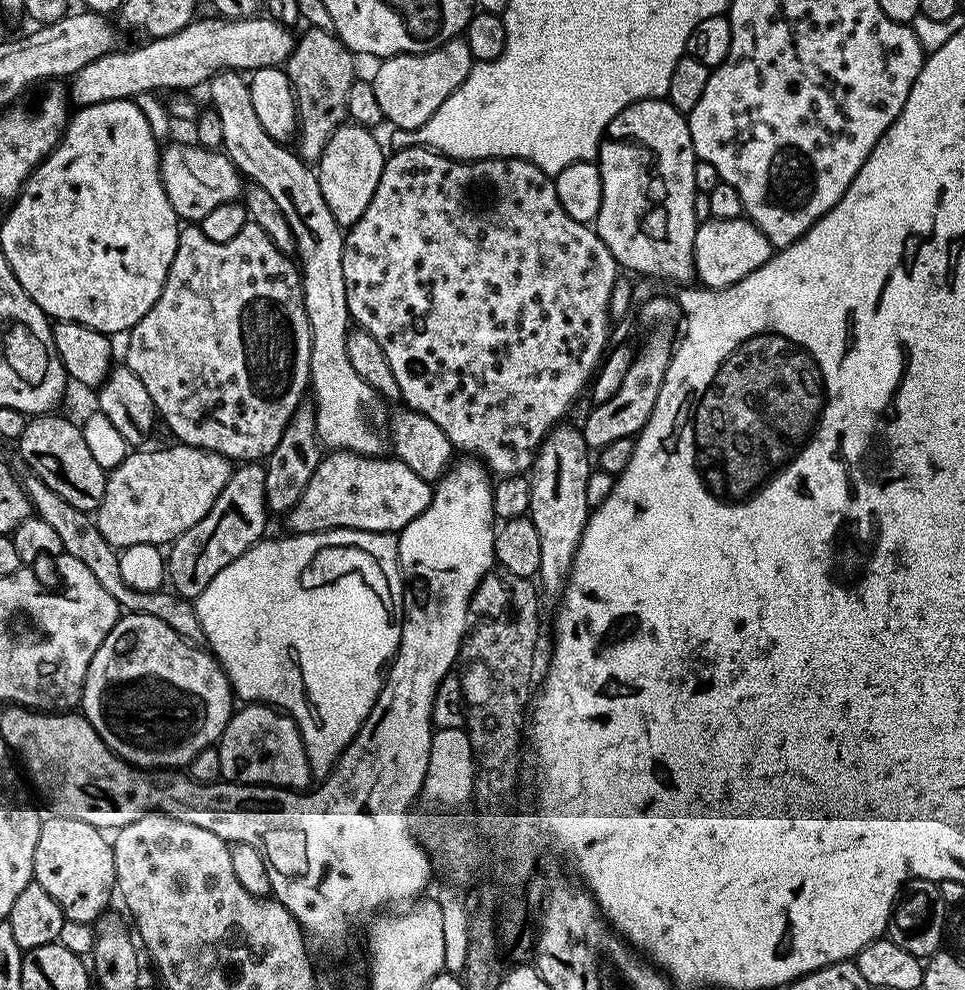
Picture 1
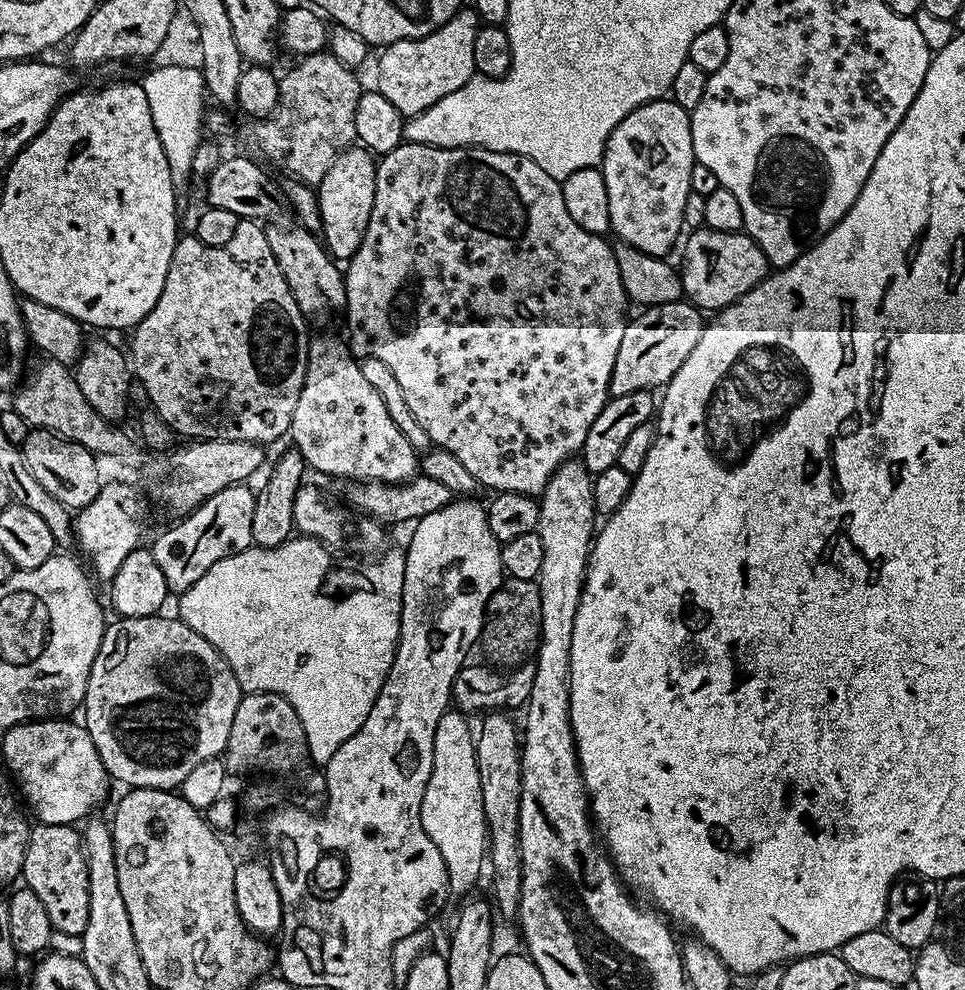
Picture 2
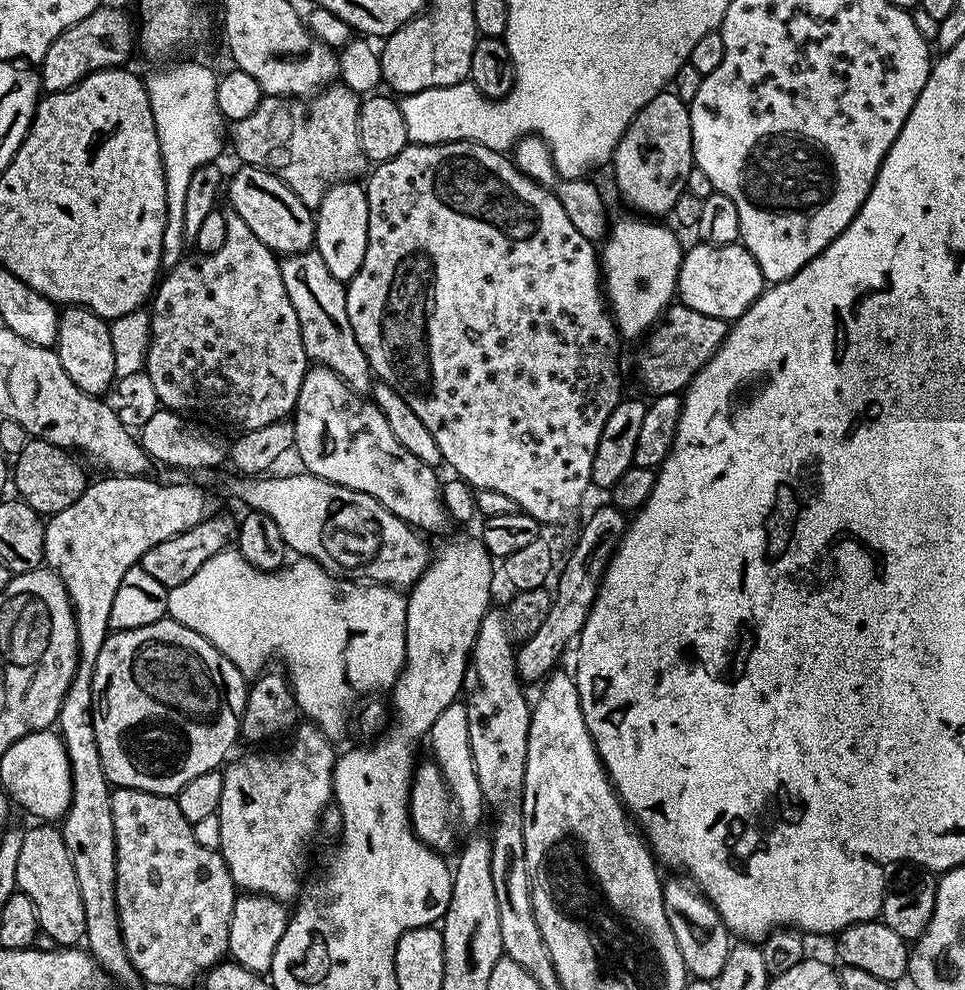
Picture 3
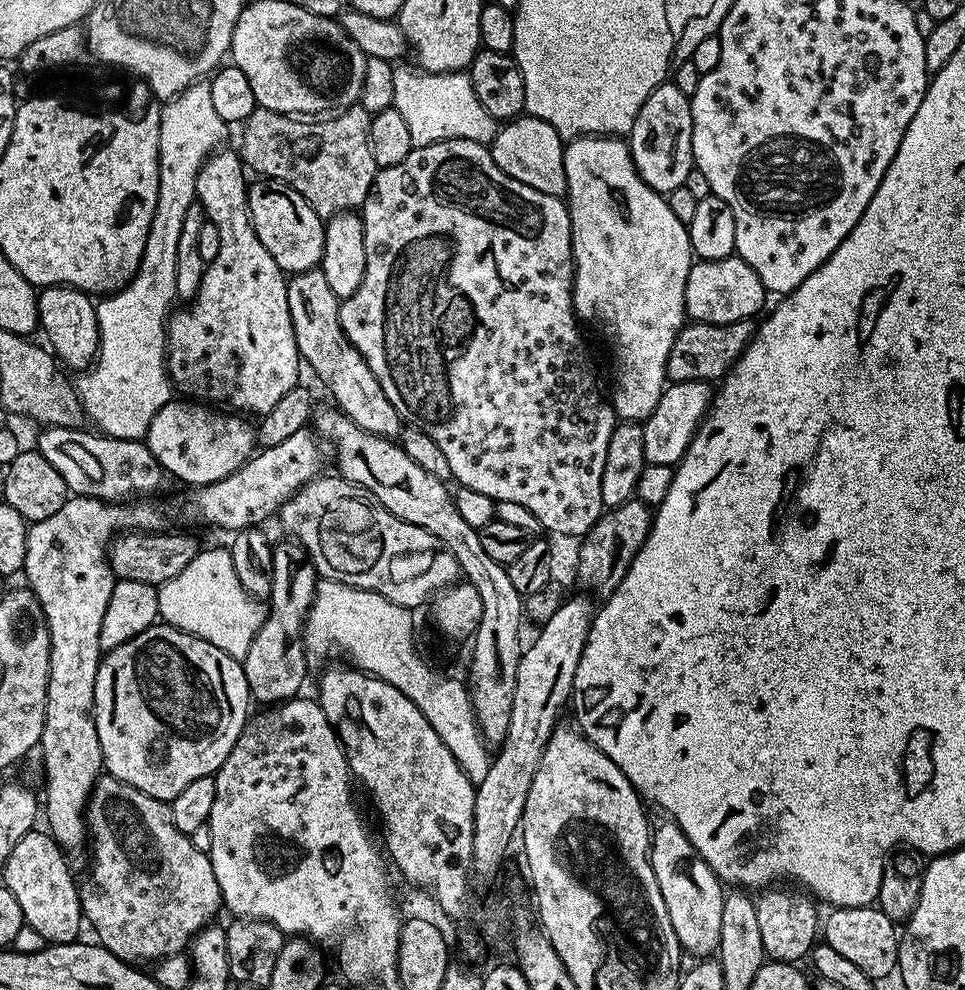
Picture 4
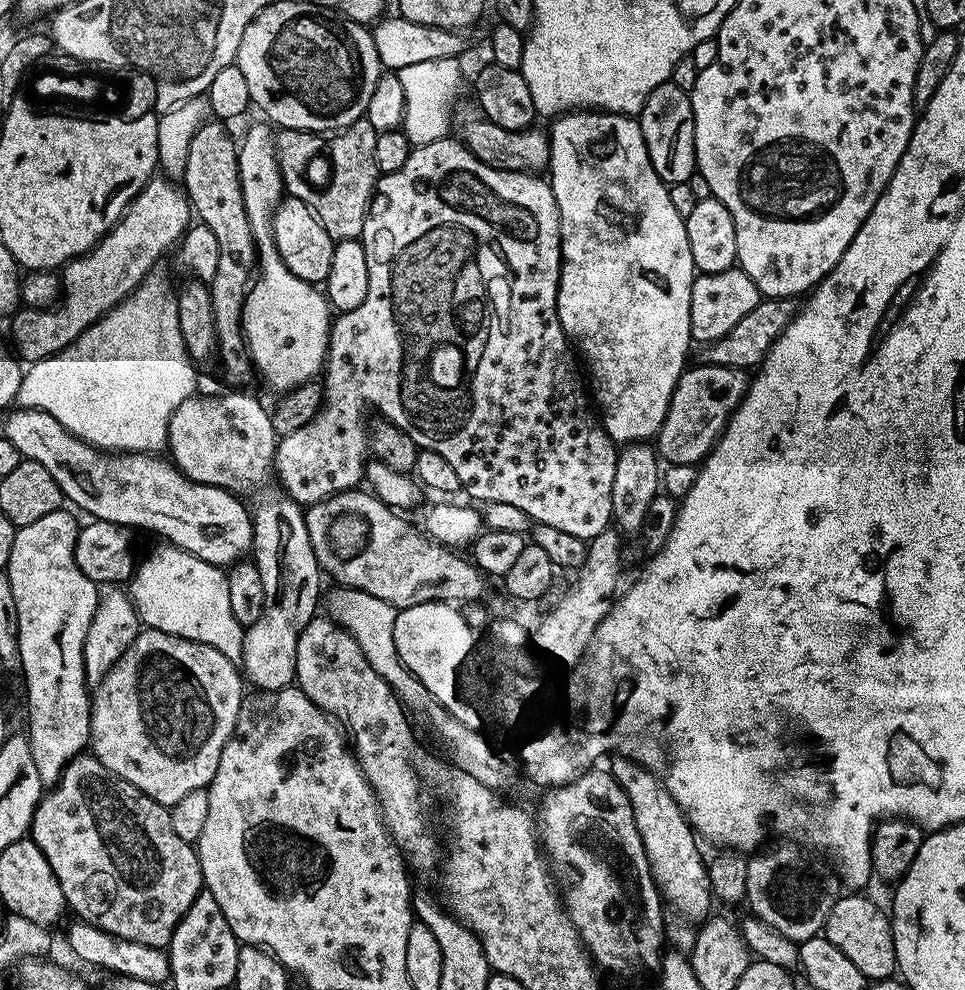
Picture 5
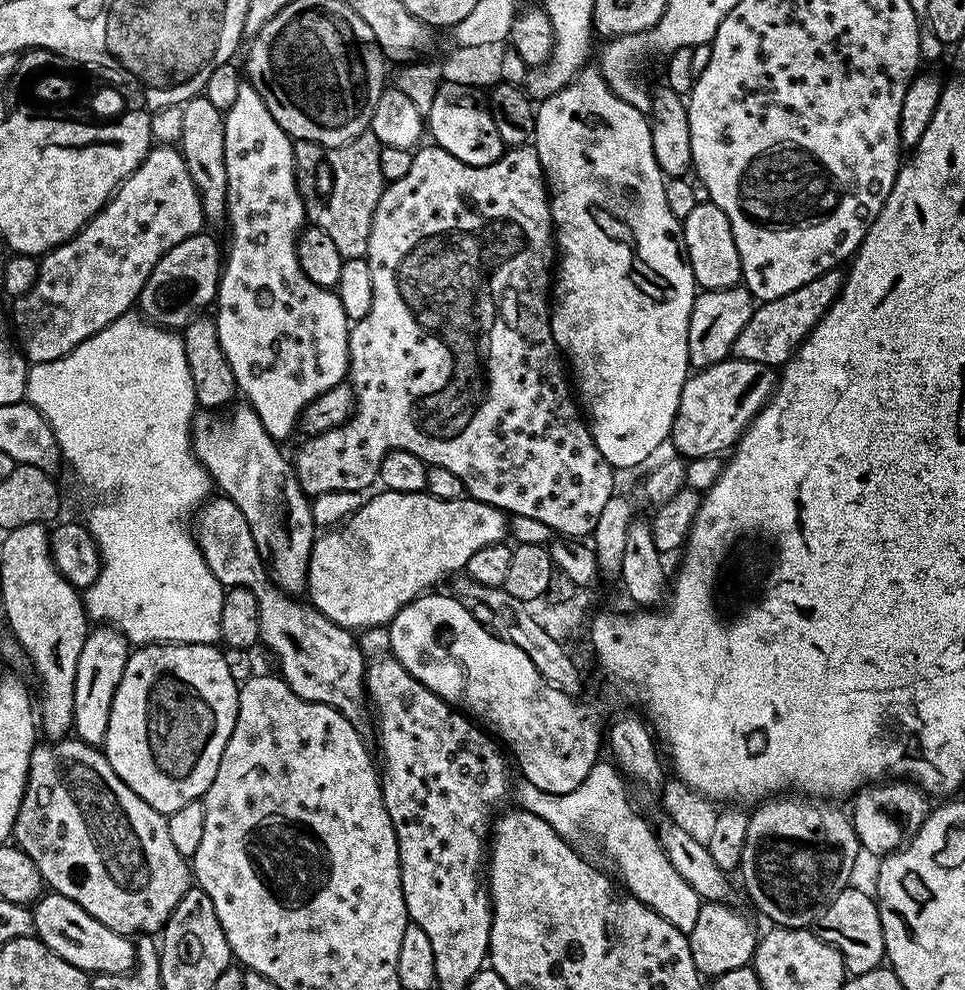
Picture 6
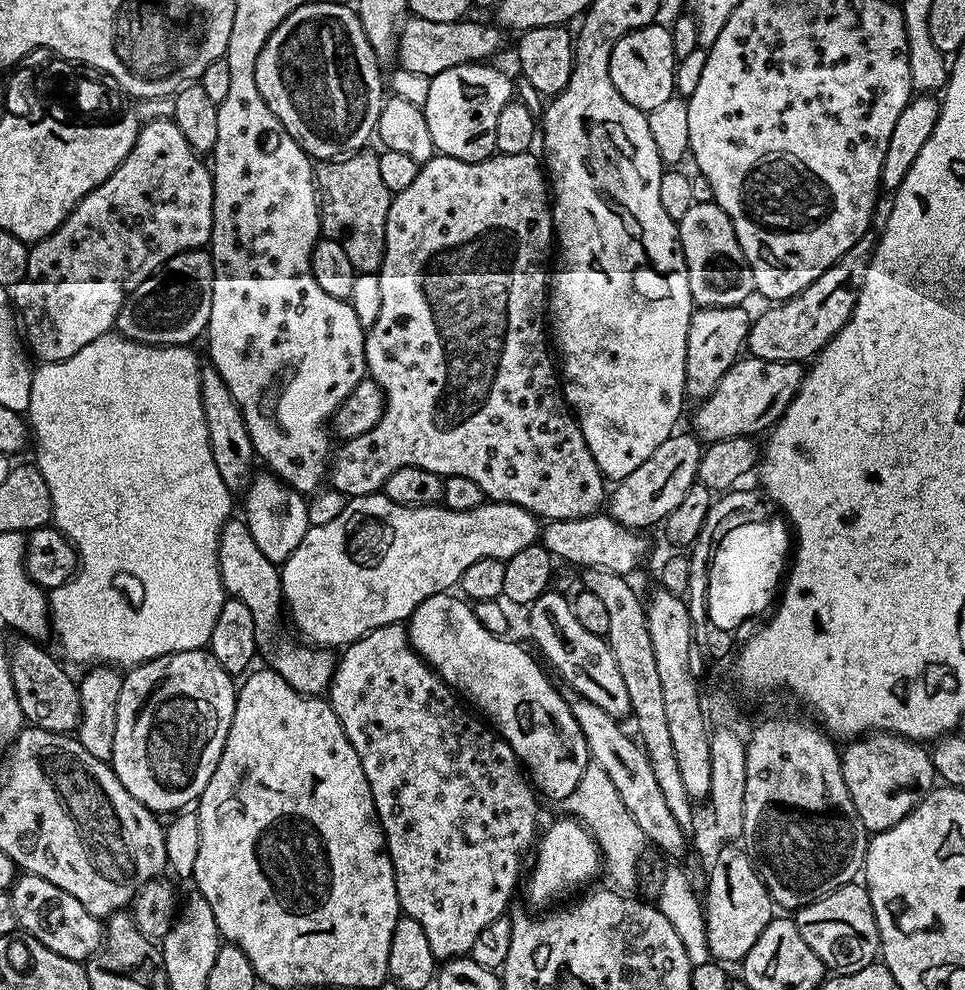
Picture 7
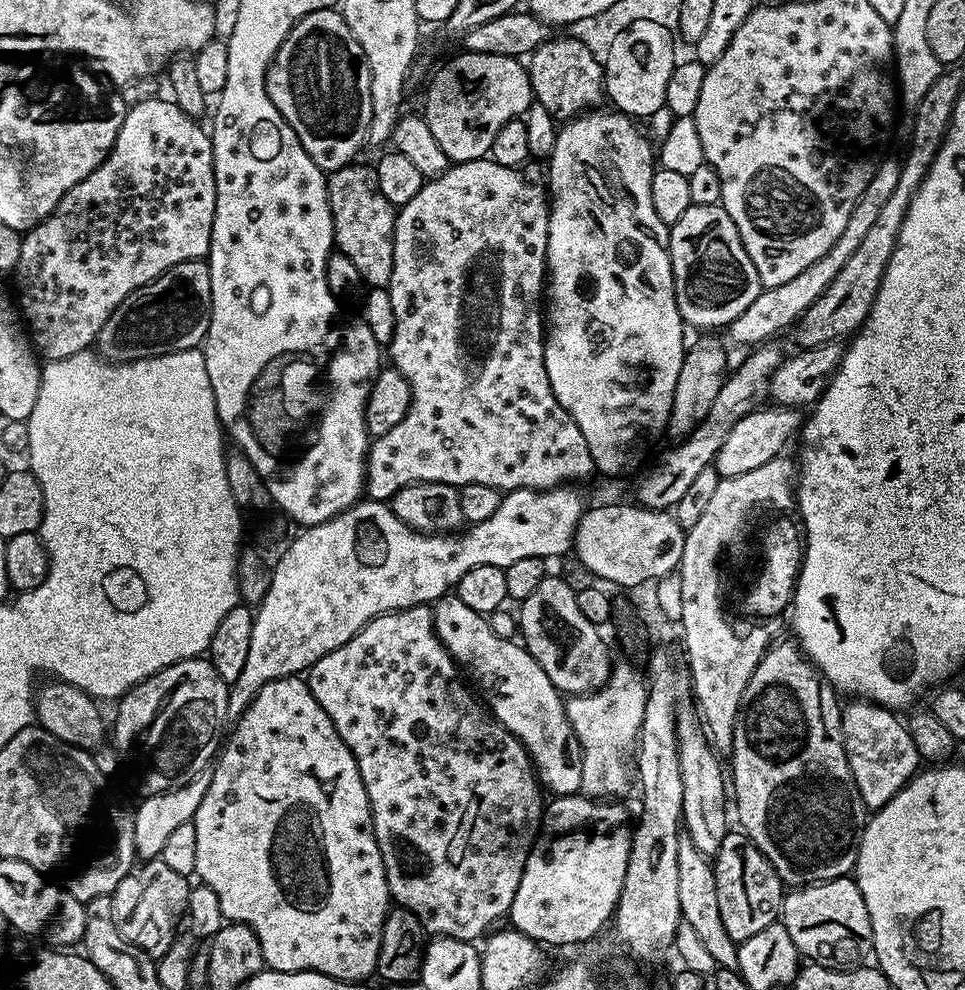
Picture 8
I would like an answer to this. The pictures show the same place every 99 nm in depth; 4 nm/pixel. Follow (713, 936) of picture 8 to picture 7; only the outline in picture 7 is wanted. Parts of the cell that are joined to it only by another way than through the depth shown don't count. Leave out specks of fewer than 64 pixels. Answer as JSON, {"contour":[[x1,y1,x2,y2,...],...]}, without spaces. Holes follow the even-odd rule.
{"contour":[[585,567,581,571,584,589,594,594,597,603,604,605,607,614,608,634,606,641,611,648,620,673,629,691,631,717,636,722,637,737,649,758,662,789,662,794,674,819,686,835,693,833,693,820,696,815,693,801,683,785,677,759,674,758,674,746,671,741,670,728,667,725,665,702,662,685,656,667,656,656,650,640,647,626,646,606,641,602,637,592,632,588,625,575,620,575,604,568]]}

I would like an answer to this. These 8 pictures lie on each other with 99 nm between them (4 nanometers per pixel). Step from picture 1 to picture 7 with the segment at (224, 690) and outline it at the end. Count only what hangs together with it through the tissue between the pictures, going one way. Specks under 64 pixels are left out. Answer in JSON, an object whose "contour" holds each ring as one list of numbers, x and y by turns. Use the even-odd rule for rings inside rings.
{"contour":[[195,648,129,667,123,678,122,690,118,694,114,754,110,761,118,782,122,782,122,786,142,802,142,806,157,814,175,814,195,805,202,790,206,790,206,782,210,782,210,774,214,774,214,766,218,766,218,758,222,758,226,746,226,734,234,718,238,691,233,677,222,670,212,652]]}

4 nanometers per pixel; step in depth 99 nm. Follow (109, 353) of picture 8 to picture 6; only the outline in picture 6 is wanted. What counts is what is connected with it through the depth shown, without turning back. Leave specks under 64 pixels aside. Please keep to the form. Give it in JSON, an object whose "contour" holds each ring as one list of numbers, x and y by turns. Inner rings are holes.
{"contour":[[201,230,198,234,194,234,190,238,186,238,182,242,178,242,178,246,174,246,174,250,170,250,158,262,158,266,154,266,154,270,150,274,150,278,146,278,146,286,142,286,140,291,140,299,138,308,147,319,160,327,169,330,182,330,187,326,194,317,201,315,205,311,204,308,213,303,216,299,216,291,220,285,220,270,222,267,222,244,215,240,212,236,207,236,207,231]]}

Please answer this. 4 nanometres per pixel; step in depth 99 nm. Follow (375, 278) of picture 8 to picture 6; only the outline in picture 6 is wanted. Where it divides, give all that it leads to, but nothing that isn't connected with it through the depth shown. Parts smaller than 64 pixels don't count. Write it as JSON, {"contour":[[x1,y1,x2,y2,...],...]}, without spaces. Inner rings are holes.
{"contour":[[371,130,358,134,349,144,333,148,327,153,328,164,332,167,332,193,328,200,320,200,314,185,305,185,305,207,311,223,321,228,338,246,338,254,345,260,362,260,368,255,370,226,378,198,384,193,386,183,380,165,382,145,374,138]]}

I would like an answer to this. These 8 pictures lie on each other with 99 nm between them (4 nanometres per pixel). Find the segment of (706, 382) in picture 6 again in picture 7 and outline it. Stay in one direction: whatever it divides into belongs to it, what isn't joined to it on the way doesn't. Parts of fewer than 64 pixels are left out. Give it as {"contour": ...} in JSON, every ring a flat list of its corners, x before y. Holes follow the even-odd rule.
{"contour":[[745,355,730,365,713,392,695,405,691,431,704,442,736,436,752,438,756,436,755,432,767,433,801,388,805,371,799,361,770,362,766,358]]}

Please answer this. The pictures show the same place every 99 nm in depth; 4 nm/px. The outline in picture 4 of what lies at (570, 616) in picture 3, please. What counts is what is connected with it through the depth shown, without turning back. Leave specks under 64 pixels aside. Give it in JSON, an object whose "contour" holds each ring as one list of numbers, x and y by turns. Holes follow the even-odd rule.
{"contour":[[637,498,628,500,622,507,605,511,582,538,575,579,577,585,582,585,588,590,607,587,607,591,615,591,627,574,630,562,637,556,638,550,642,548,643,542,649,536,652,518,651,507]]}

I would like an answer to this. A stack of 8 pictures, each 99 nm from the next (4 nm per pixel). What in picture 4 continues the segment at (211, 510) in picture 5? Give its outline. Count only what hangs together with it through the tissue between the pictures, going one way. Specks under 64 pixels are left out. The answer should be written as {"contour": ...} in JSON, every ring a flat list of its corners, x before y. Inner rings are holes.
{"contour":[[45,427,40,437,37,438,34,444,35,451,42,454,42,458,46,458,46,462,50,462,50,466,54,466,54,470,58,470,58,474,62,474,62,482,66,482,69,493,74,496,89,496,90,498,98,498,109,502,128,502,133,499,134,494,152,494,148,492,156,492,160,488,160,483,166,480,166,473,161,468,160,463,154,458,154,454,150,454,147,443,144,440,119,440,113,436,105,436,99,431,91,430,92,432,84,432,83,427,78,428,52,428]]}

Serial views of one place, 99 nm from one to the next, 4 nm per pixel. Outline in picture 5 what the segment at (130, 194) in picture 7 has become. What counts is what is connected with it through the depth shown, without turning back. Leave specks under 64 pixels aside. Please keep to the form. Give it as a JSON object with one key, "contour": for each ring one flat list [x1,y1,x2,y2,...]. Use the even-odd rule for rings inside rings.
{"contour":[[157,174,130,202,122,218,91,250,65,264,58,276,64,305,21,307,11,317,14,352,21,361,35,362,58,354,74,343,92,324,121,304,161,263,160,258,179,245,194,213,187,195,175,179]]}

